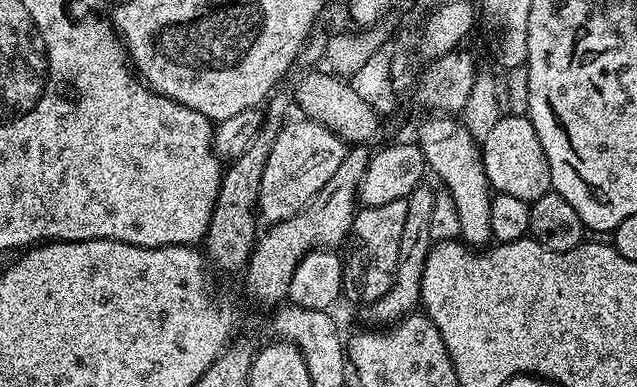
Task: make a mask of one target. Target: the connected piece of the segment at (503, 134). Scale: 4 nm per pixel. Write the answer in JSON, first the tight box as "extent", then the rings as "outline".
{"extent":[481,114,552,204],"outline":[[[504,114],[490,130],[489,135],[481,141],[481,150],[485,165],[485,177],[491,182],[492,192],[509,197],[521,197],[521,201],[532,204],[546,191],[552,190],[549,161],[545,157],[545,149],[541,149],[537,129],[533,129],[531,120],[527,118],[526,114]]]}

